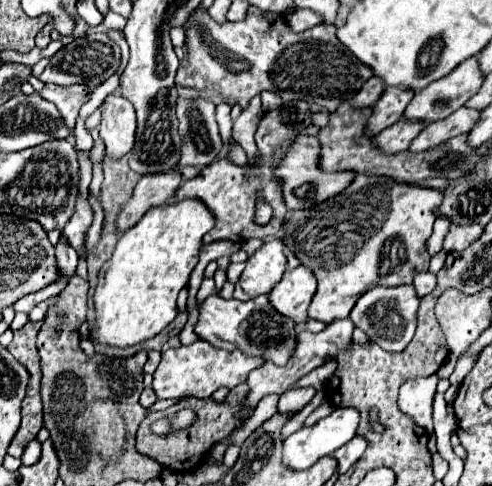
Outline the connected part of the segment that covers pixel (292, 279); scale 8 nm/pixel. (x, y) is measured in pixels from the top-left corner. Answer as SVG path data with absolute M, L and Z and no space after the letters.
M299 265L293 271L287 271L283 279L275 285L275 289L269 293L269 303L275 311L281 315L287 315L287 319L293 319L297 325L307 323L307 307L315 295L315 275Z

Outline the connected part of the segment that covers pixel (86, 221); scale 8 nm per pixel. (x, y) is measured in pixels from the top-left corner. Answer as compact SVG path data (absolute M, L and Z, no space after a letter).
M77 197L77 211L75 215L69 219L69 223L65 225L65 235L69 239L69 243L79 251L83 245L83 233L89 229L93 221L93 211L89 201L83 201L81 197Z

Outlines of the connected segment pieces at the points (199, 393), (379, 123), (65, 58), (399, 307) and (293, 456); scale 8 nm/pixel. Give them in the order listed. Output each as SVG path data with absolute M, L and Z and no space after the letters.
M205 341L181 345L177 349L167 349L161 353L161 363L153 373L153 391L159 399L177 399L177 397L209 399L221 387L233 389L235 385L247 381L249 371L261 367L263 363L265 359L261 357L251 357L241 351L217 349Z
M385 87L381 99L371 107L373 113L367 119L365 135L375 137L385 127L397 123L411 99L413 99L413 91L405 91L401 87Z
M85 35L81 39L71 41L59 53L55 53L49 59L49 65L45 67L45 71L37 79L43 83L55 83L55 85L81 83L87 87L97 87L103 81L107 81L119 69L119 63L121 63L121 51L119 51L119 45L111 37L107 37L107 35Z
M401 285L401 287L373 287L353 307L349 319L367 333L369 339L373 339L383 351L387 353L401 353L409 345L409 341L415 335L417 327L417 307L419 297L415 293L413 285Z
M353 407L347 409L335 409L329 417L321 419L317 425L313 427L303 427L297 433L293 433L285 443L283 443L283 465L289 469L309 469L313 467L321 457L331 455L335 449L343 447L345 443L349 443L355 437L359 425L359 413Z

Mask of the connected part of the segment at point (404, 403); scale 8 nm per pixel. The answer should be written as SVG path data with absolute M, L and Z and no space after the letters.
M437 375L409 379L401 385L399 399L397 399L401 413L409 415L419 427L427 431L433 431L431 407L433 407L435 387L437 387Z

